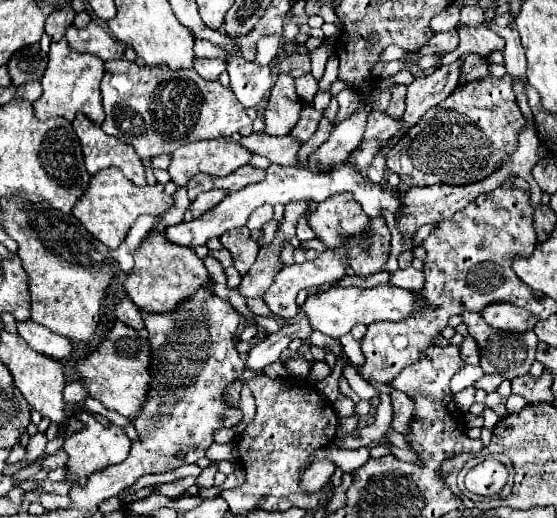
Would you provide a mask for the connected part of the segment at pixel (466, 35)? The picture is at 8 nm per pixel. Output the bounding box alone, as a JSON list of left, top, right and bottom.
[439,24,502,67]

